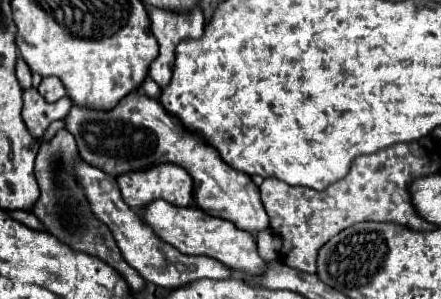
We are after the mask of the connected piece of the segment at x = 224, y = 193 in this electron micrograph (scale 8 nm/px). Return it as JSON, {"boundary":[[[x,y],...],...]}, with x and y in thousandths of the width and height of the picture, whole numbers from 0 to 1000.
{"boundary":[[[320,301],[288,314],[256,368],[206,368],[166,348],[147,395],[147,421],[170,455],[179,522],[197,548],[220,555],[252,589],[270,589],[293,569],[329,569],[351,548],[401,548],[433,582],[442,615],[442,682],[469,716],[510,729],[569,783],[610,756],[587,629],[569,609],[569,595],[510,548],[488,495],[465,488],[447,455],[424,448],[424,435],[383,375],[374,375],[356,334],[329,321]]]}

